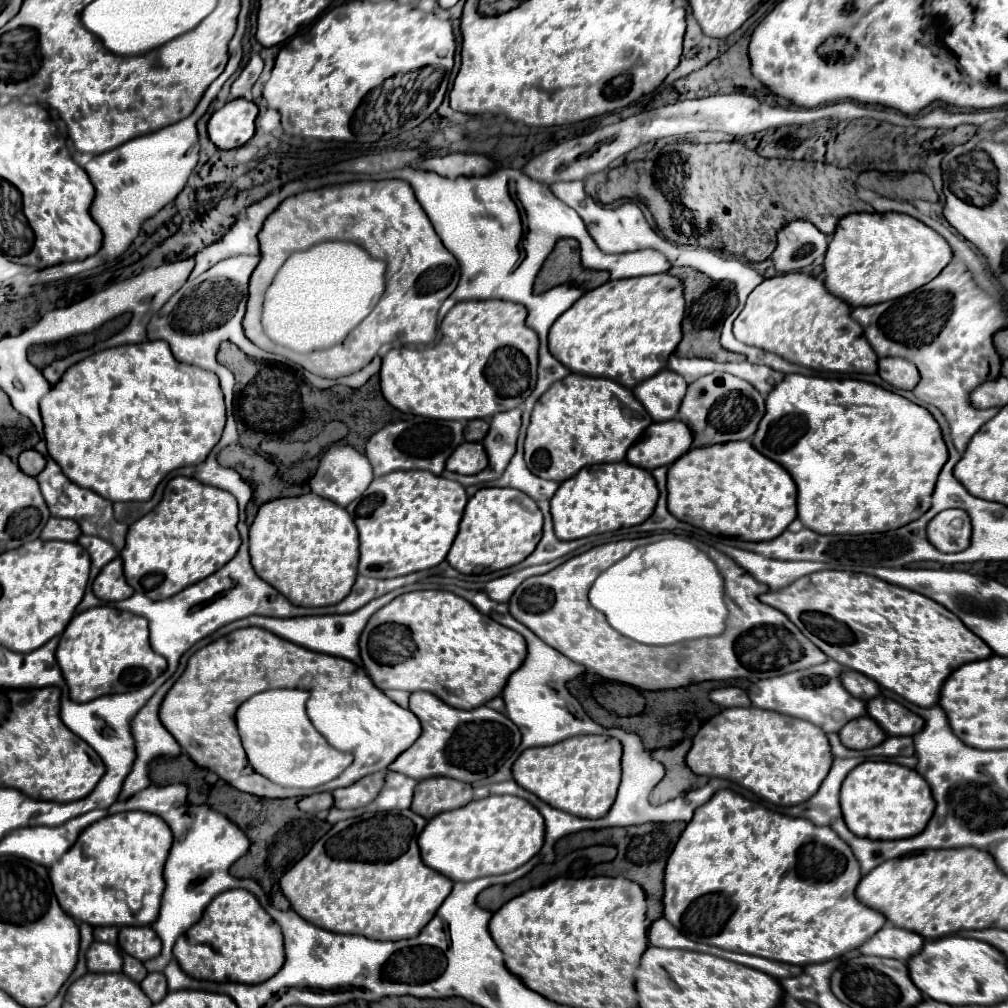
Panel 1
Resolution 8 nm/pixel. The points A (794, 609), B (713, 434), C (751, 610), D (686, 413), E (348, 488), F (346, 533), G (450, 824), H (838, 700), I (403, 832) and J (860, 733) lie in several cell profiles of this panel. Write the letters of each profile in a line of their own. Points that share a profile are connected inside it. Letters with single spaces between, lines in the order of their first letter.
A
B D
C
E
F
G
H
I
J

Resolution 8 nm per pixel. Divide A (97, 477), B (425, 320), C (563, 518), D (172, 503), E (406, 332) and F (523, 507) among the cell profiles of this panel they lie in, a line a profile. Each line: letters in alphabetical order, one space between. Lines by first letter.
A
B E
C
D
F

